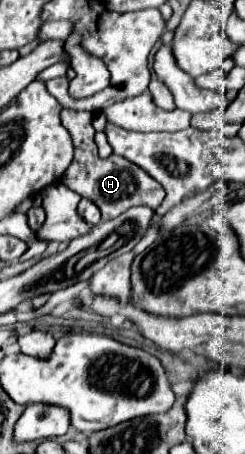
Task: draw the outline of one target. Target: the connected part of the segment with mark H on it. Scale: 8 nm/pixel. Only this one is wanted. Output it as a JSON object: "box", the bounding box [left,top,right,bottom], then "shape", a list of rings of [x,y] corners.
{"box":[61,109,165,221],"shape":[[[63,109],[61,123],[71,133],[73,147],[75,147],[75,157],[63,175],[63,183],[75,193],[79,193],[81,197],[91,199],[101,209],[103,221],[115,219],[117,215],[125,213],[135,205],[145,205],[151,209],[157,209],[161,205],[161,201],[165,199],[165,189],[153,177],[149,177],[141,167],[117,155],[111,155],[109,159],[99,159],[97,145],[95,145],[95,129],[91,125],[93,115],[89,111]]]}

